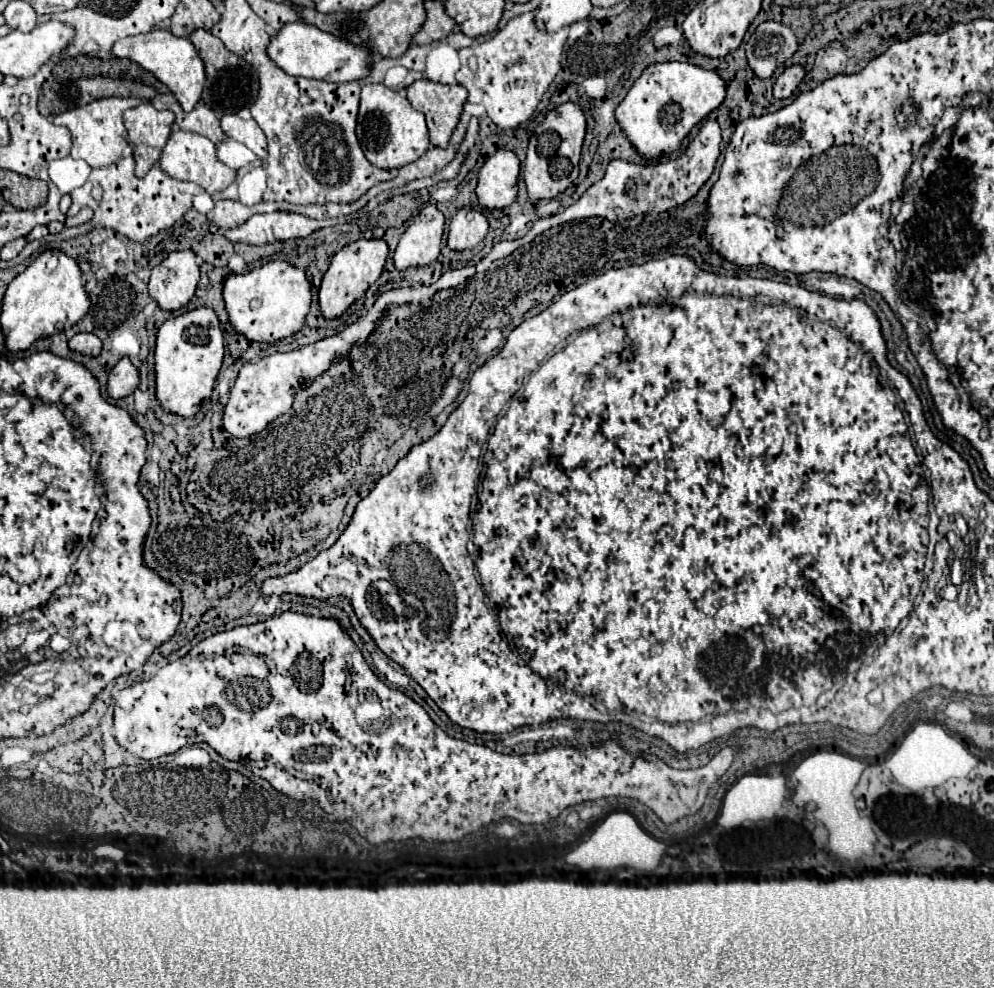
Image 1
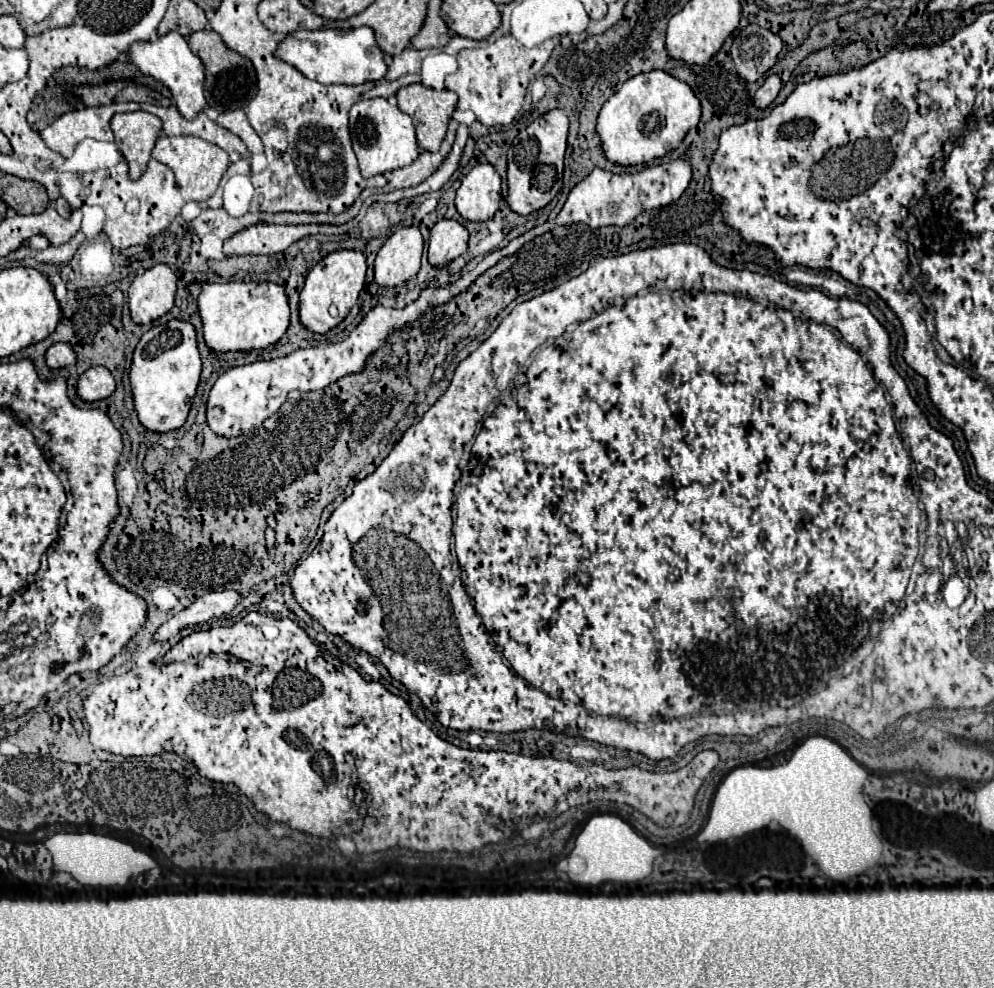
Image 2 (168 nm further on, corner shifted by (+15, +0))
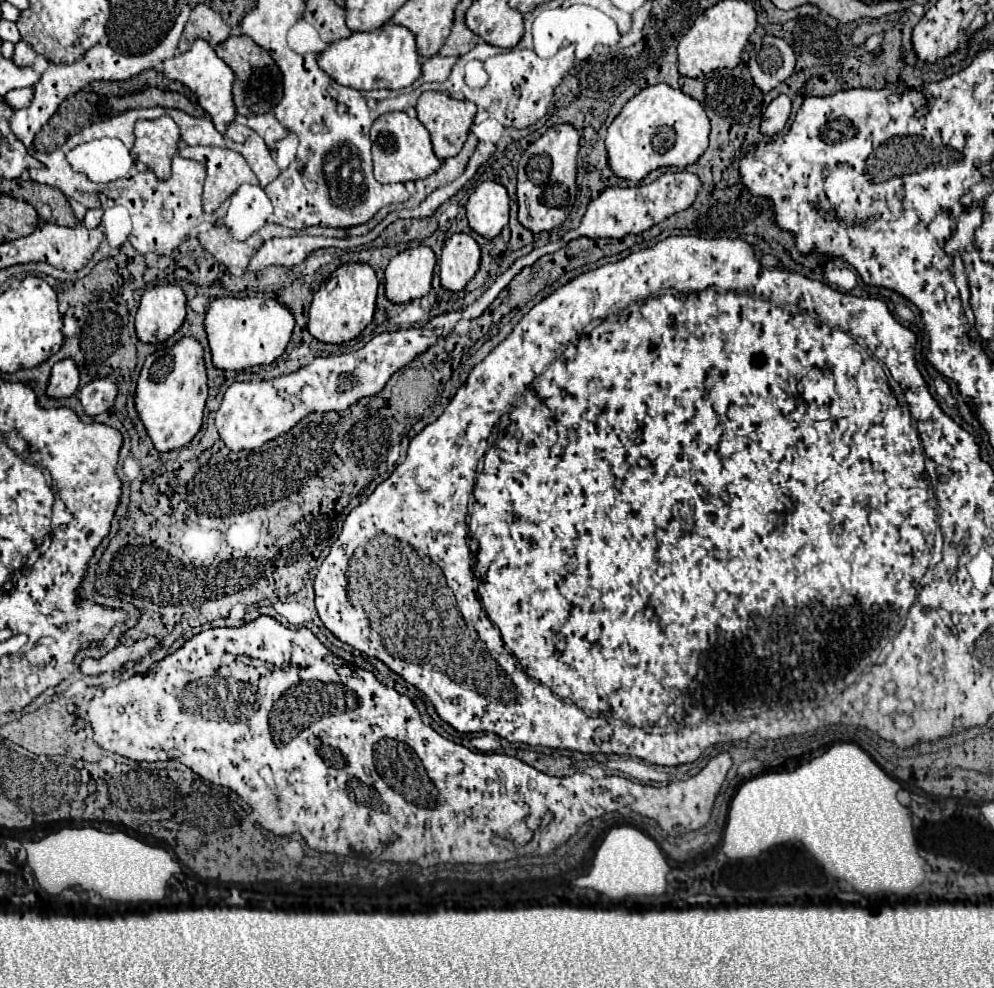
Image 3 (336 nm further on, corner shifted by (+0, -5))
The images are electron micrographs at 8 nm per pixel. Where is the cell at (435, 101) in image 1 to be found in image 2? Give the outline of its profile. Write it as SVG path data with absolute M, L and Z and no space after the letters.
M410 84L396 92L396 102L402 112L412 116L418 146L422 150L436 152L444 140L458 96L452 90L438 92L422 84Z

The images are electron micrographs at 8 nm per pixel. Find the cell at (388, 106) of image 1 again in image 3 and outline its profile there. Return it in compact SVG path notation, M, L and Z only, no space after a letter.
M387 113L379 117L371 127L373 141L373 165L375 179L381 183L405 183L417 181L441 167L441 159L433 153L429 131L423 127L419 119L411 119L407 113Z

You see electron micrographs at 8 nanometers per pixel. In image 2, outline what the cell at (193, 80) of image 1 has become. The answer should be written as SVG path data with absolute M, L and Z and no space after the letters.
M168 32L164 36L160 36L158 40L148 40L148 42L132 42L126 56L130 58L132 64L138 66L138 70L142 74L152 76L154 80L162 82L164 86L168 86L168 90L172 92L172 100L176 102L176 108L180 110L180 114L188 120L192 120L198 112L202 112L202 108L206 106L204 100L204 66L200 62L200 58L196 54L190 52L186 40L176 34L176 32Z

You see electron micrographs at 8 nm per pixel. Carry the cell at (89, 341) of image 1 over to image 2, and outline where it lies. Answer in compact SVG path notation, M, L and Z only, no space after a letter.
M56 342L48 348L46 352L46 362L52 370L56 368L66 368L76 364L76 354L72 350L72 346L68 346L68 342Z

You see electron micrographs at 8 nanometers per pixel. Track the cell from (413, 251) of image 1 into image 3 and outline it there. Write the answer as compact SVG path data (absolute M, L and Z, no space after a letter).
M421 245L395 255L385 269L385 297L391 303L407 303L429 293L435 269L435 253Z

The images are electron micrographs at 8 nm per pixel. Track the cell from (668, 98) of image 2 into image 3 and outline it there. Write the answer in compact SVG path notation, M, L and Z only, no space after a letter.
M657 83L635 95L607 129L605 147L611 171L627 181L641 181L659 167L693 165L709 145L709 119L699 101Z

